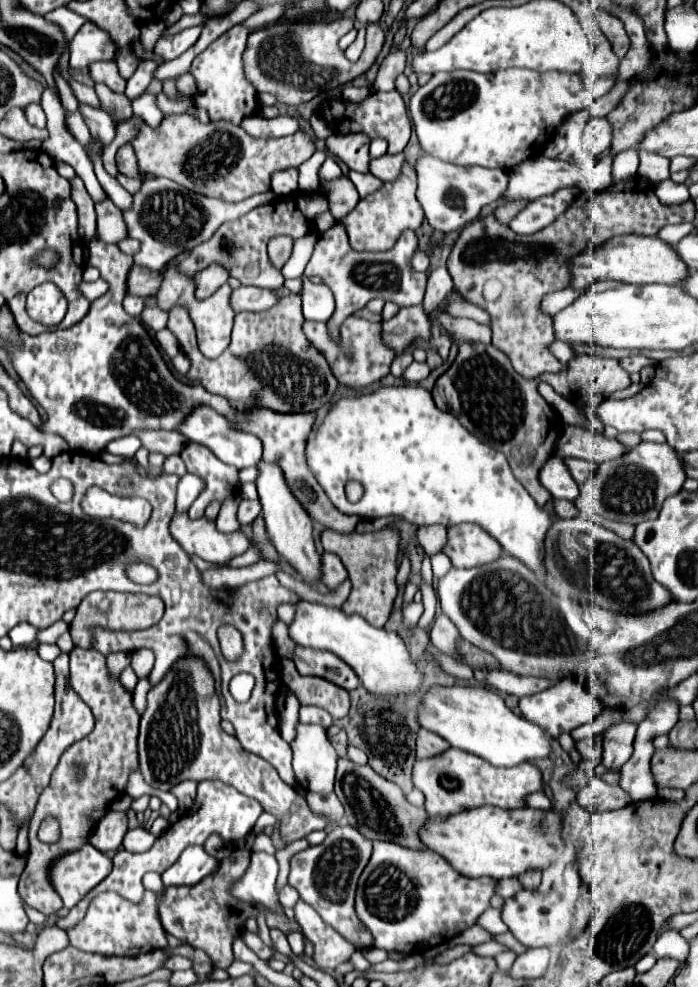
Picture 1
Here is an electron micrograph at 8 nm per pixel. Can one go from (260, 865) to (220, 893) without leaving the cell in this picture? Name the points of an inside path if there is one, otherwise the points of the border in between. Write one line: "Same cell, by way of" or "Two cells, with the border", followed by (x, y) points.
Two cells, with the border (251, 852), (250, 866), (242, 879), (232, 887), (232, 895), (242, 902), (261, 903), (273, 910), (273, 912), (276, 912), (277, 916), (285, 916)

